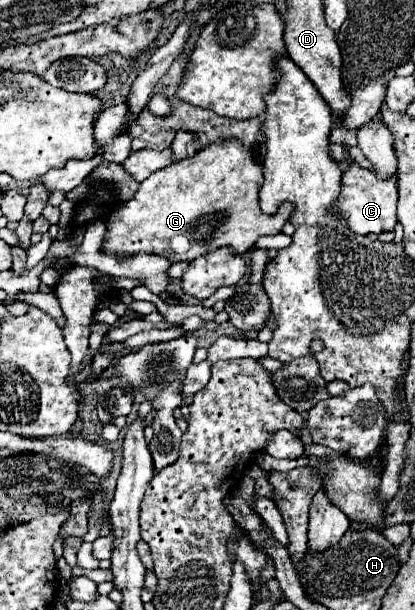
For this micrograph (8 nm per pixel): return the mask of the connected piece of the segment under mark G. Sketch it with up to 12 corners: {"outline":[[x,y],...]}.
{"outline":[[217,141],[149,175],[103,251],[245,253],[291,217],[259,207],[263,165]]}

